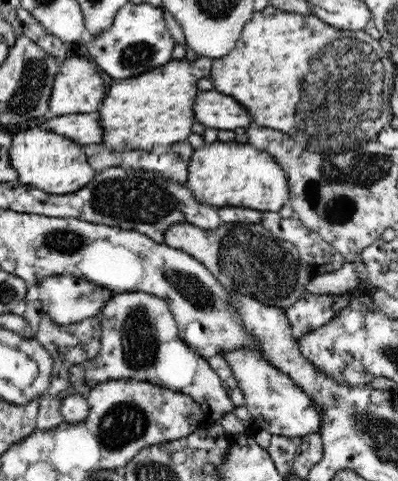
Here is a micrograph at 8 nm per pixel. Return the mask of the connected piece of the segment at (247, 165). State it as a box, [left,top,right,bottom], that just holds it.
[187,142,289,212]

